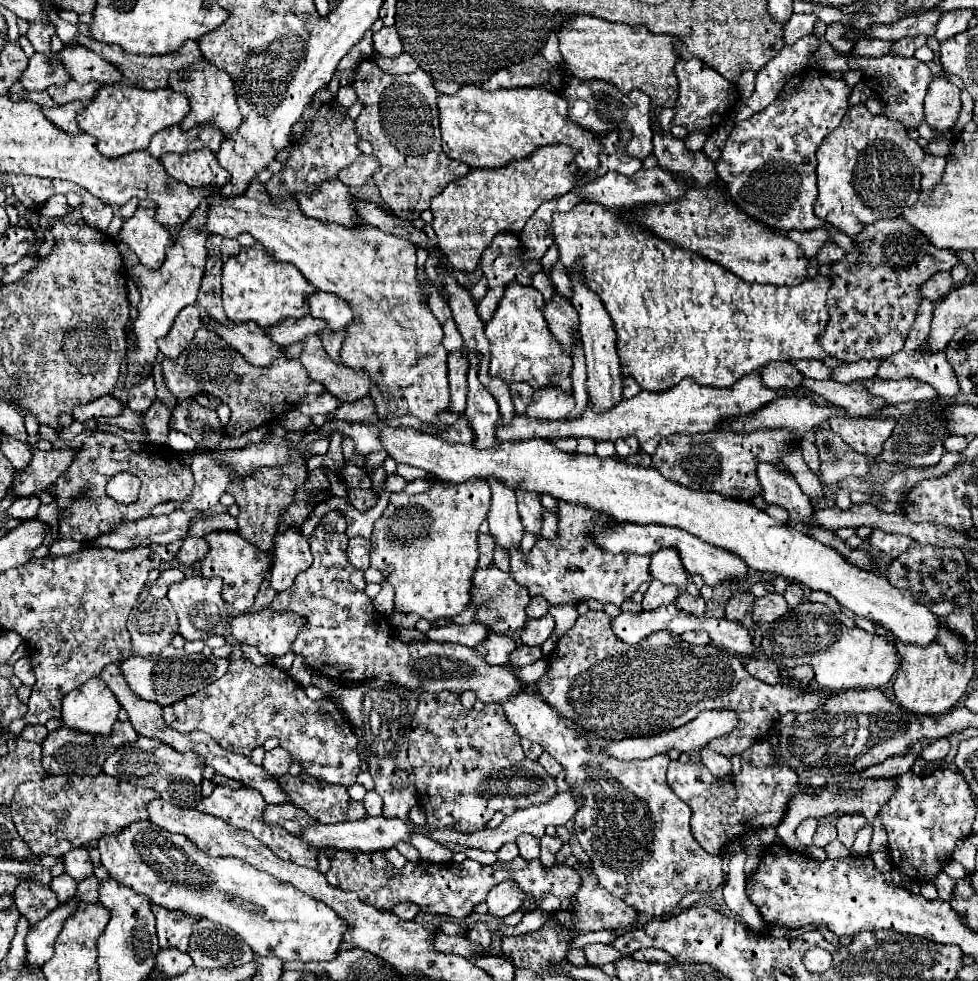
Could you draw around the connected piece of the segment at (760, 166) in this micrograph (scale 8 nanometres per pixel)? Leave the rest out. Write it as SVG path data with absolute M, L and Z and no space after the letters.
M807 70L785 84L781 90L783 96L733 128L715 168L731 200L745 214L785 232L809 232L823 226L813 214L817 200L815 152L823 138L835 130L845 116L851 90L843 80Z

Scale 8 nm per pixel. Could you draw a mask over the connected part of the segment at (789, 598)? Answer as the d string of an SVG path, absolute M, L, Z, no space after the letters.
M789 582L787 584L787 590L785 590L785 602L787 602L787 606L789 608L793 608L793 606L799 606L801 602L803 602L803 588L799 586L799 584L793 584L793 582Z

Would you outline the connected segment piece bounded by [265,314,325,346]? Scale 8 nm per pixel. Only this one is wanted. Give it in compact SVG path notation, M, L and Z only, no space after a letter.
M303 316L303 318L285 318L277 326L265 328L265 334L277 342L279 346L289 346L301 342L305 334L319 334L325 328L325 322L315 320L313 316Z

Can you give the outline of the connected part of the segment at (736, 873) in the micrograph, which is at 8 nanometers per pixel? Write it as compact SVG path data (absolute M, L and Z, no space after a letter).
M745 852L731 854L731 858L729 858L729 874L727 874L725 882L723 882L723 898L725 898L727 908L739 920L743 920L751 930L759 930L759 928L765 926L765 922L763 922L757 906L745 894L745 858L747 858Z

